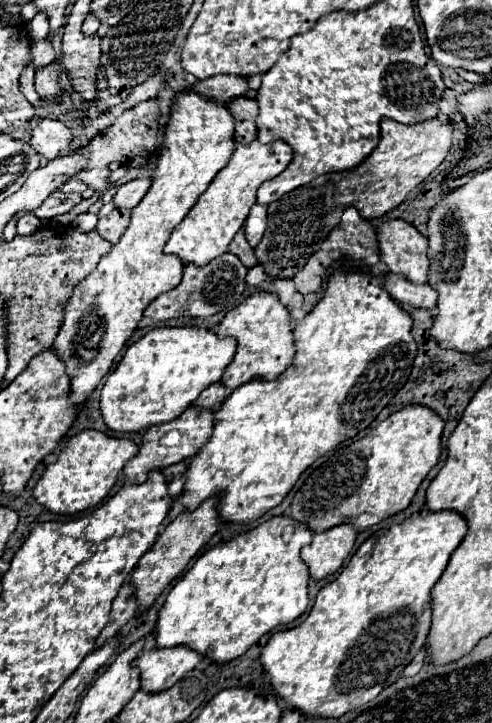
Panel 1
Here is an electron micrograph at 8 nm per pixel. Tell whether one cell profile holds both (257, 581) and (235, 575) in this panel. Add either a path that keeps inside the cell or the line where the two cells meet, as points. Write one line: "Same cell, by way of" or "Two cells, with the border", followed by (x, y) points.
Same cell, by way of (242, 584)

